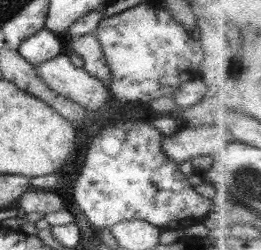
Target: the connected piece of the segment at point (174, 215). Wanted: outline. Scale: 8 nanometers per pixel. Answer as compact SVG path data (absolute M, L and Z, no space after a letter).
M116 121L91 137L88 149L85 150L82 170L72 187L72 197L92 225L106 231L120 221L140 219L161 230L169 230L182 229L182 226L192 225L206 217L213 197L200 195L196 190L197 179L182 173L179 164L162 151L163 136L154 126L142 121Z

